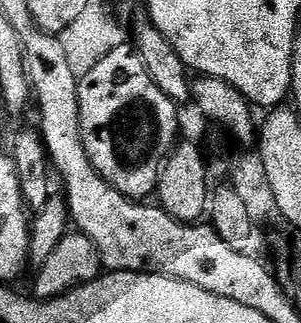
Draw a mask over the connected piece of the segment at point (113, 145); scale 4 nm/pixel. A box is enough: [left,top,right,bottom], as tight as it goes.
[78,43,182,199]

